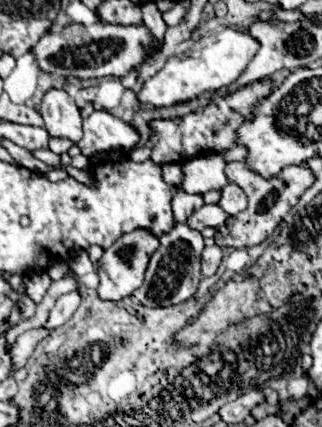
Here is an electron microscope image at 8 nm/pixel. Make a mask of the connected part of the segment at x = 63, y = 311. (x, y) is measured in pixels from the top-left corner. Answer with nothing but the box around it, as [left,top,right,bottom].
[45,290,81,328]

